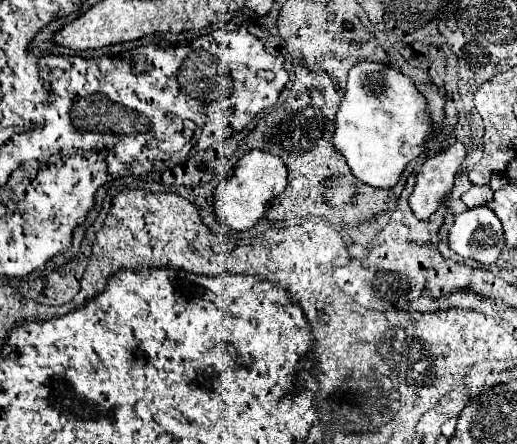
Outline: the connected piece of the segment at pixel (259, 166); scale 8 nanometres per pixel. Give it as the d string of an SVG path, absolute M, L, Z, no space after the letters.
M254 149L246 153L234 169L234 177L226 179L214 191L214 213L232 231L248 231L270 207L270 201L286 189L286 165L280 157Z

